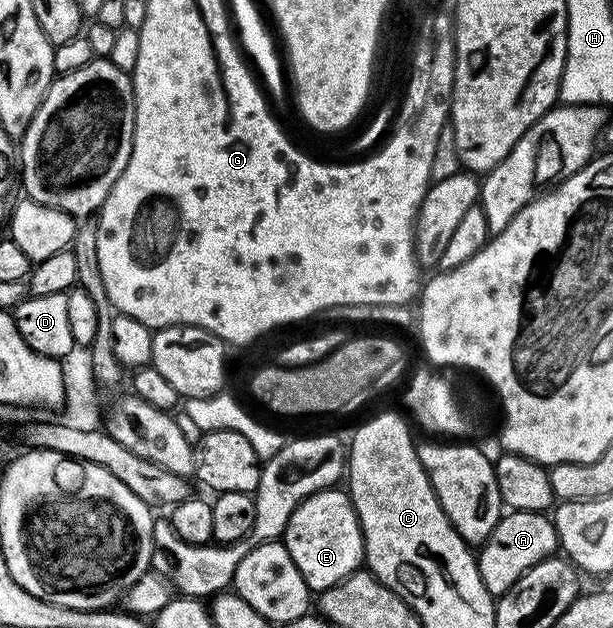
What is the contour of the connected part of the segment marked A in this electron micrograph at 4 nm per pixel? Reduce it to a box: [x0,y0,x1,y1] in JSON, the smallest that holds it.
[478,510,560,597]

